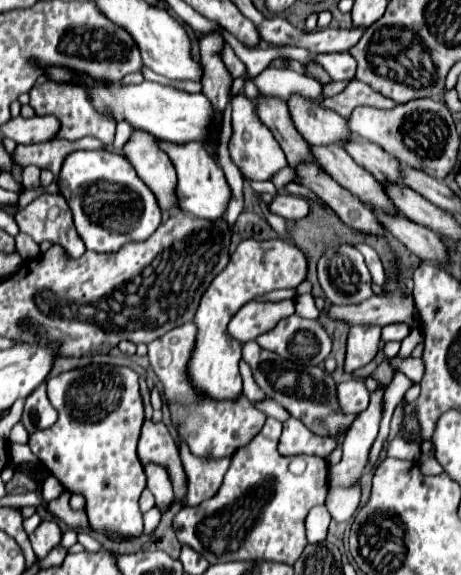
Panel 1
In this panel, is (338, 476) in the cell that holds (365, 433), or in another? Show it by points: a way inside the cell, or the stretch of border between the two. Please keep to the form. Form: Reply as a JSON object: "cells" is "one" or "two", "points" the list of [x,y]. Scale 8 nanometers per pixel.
{"cells":"one","points":[[348,477]]}

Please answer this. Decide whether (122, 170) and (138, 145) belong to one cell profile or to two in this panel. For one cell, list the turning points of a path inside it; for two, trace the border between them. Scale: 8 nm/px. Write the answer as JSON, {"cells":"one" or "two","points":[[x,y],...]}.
{"cells":"two","points":[[122,153],[133,165],[136,173],[150,186],[161,210]]}

